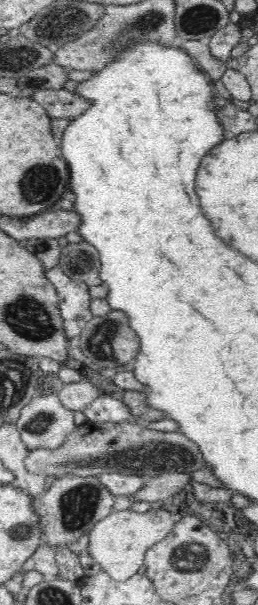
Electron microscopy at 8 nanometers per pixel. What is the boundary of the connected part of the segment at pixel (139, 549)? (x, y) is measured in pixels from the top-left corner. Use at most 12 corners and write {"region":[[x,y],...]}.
{"region":[[163,508],[110,512],[85,548],[111,578],[142,569],[175,523]]}

